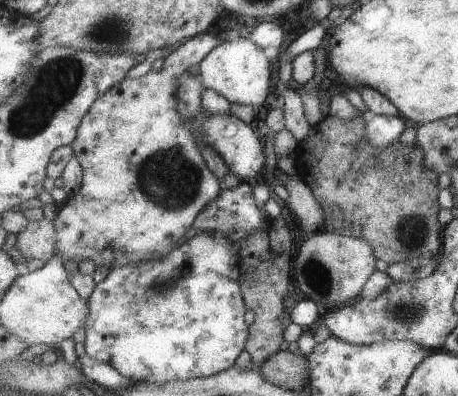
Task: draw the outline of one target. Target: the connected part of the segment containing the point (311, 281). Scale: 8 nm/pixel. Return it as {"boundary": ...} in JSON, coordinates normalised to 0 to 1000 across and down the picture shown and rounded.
{"boundary":[[[716,578],[679,596],[657,624],[644,654],[644,705],[672,753],[699,770],[710,795],[721,780],[782,758],[801,705],[828,664],[812,614],[793,601],[751,596]]]}

